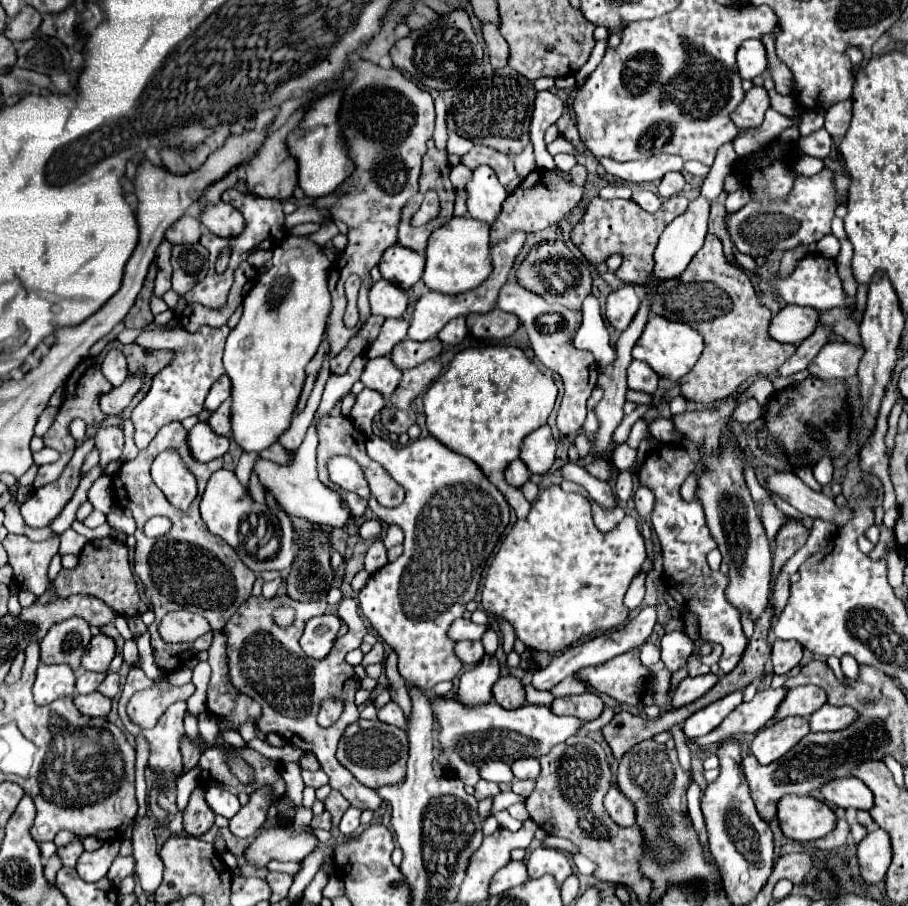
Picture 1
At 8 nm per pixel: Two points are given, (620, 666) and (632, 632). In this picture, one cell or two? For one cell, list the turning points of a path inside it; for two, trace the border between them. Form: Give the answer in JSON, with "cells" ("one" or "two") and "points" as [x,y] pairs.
{"cells":"two","points":[[577,676],[578,672],[584,668],[608,663],[617,655],[622,655],[631,649],[640,648]]}

